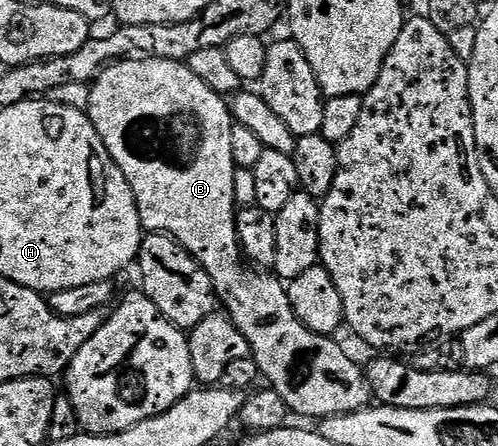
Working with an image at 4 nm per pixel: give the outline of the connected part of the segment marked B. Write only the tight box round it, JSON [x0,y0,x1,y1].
[87,57,371,421]

